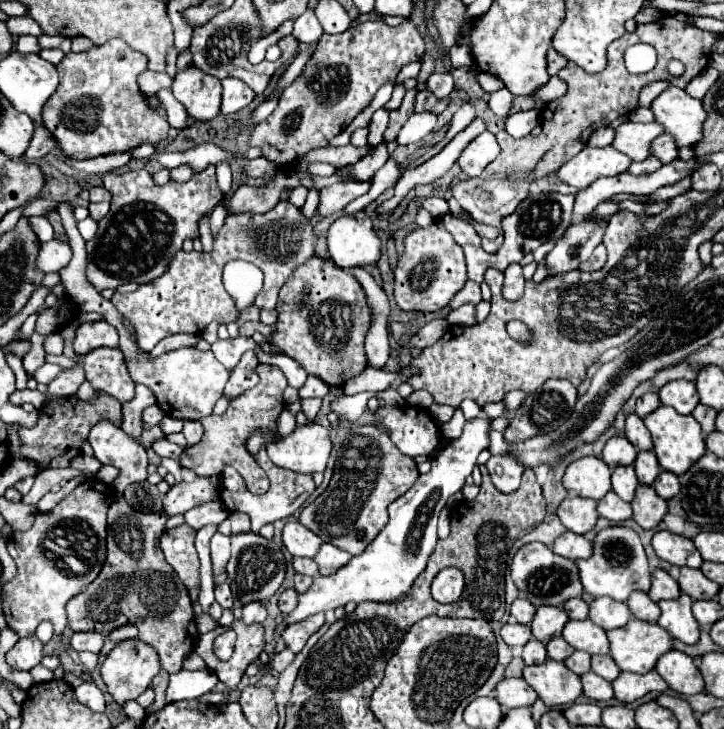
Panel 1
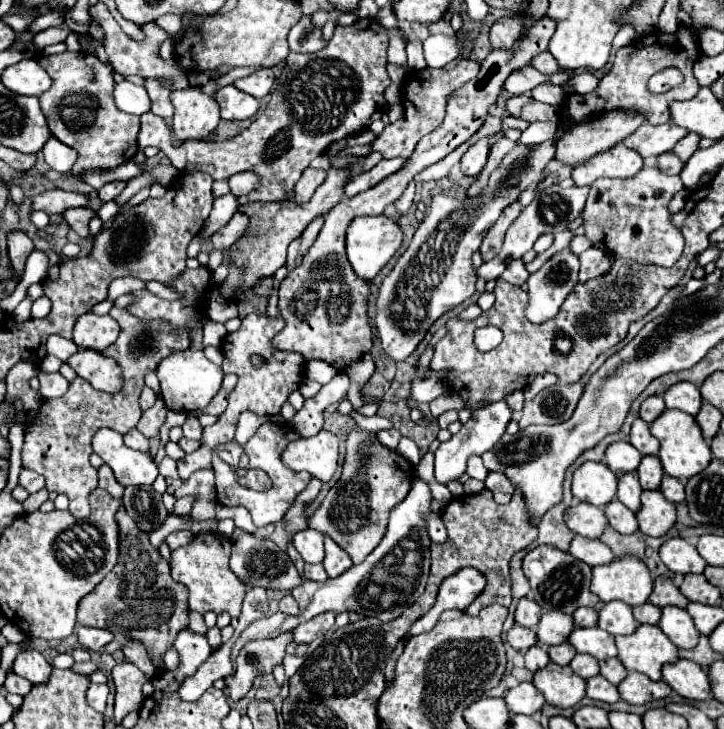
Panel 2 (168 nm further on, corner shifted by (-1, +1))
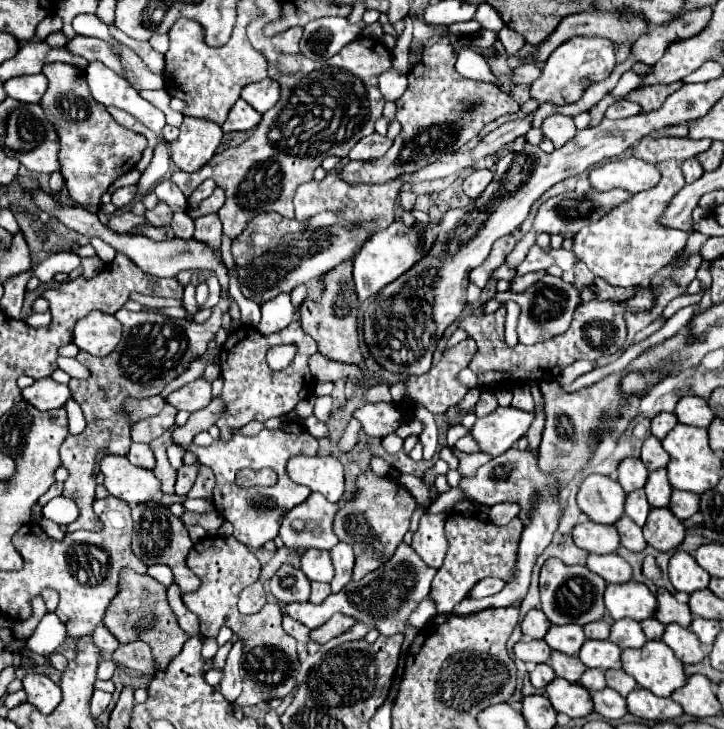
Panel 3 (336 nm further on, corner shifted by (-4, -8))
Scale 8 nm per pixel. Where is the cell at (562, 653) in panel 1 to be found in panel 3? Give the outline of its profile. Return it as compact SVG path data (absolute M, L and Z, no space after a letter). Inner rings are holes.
M551 652L549 664L559 678L565 678L569 682L579 682L583 672L587 670L577 656L567 656L567 654L561 654L561 652Z

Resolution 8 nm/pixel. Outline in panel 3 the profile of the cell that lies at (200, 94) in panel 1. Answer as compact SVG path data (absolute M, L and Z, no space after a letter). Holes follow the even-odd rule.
M185 118L179 128L179 138L169 144L171 160L183 172L197 172L211 160L221 138L221 126L199 118Z

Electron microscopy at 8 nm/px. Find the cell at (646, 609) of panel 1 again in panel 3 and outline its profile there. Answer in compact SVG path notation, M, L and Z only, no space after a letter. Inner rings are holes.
M647 618L647 620L643 620L643 622L641 622L641 628L643 628L643 632L645 632L645 636L647 636L649 640L661 640L661 636L663 636L663 632L665 632L665 626L663 626L657 618Z

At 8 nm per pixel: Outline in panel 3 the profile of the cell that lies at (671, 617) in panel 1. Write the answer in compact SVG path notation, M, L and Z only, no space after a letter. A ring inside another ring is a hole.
M679 624L667 626L667 630L663 634L663 642L675 652L675 656L683 664L697 664L705 658L699 638L689 628L681 628Z

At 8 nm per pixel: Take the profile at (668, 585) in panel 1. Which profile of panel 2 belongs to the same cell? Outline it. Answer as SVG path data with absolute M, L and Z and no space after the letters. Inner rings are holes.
M656 577L654 591L650 595L650 603L654 603L656 607L666 607L666 605L686 607L688 599L680 593L680 589L672 583L670 577Z

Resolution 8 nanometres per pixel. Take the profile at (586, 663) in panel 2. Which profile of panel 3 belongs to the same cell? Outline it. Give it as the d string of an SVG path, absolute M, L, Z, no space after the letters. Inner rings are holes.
M589 668L589 670L585 670L585 674L583 674L583 678L581 678L579 682L581 682L581 686L585 686L589 692L603 690L603 688L605 688L603 670L599 670L599 668Z

